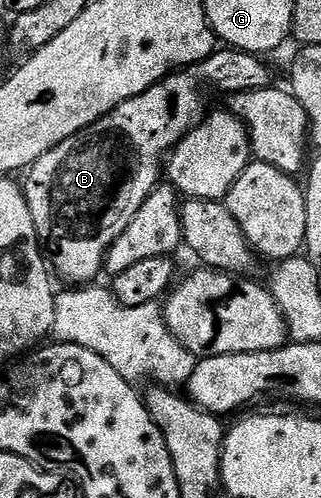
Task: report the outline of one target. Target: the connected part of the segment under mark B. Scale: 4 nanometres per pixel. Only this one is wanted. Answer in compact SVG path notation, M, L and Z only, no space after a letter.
M215 49L214 53L197 63L189 72L175 72L152 88L140 92L140 96L124 100L124 104L108 112L105 118L76 132L76 136L56 144L56 148L40 156L40 160L29 167L25 175L26 182L24 181L28 208L38 230L38 241L44 247L49 265L57 277L59 274L60 277L67 278L70 284L90 284L97 279L94 277L98 273L103 273L108 248L116 240L116 236L120 236L120 232L124 232L124 228L132 224L136 212L140 212L140 204L144 204L155 186L159 185L160 175L164 170L164 156L169 155L175 144L207 117L202 82L211 82L216 89L226 90L225 92L269 90L275 82L274 74L266 62L269 61L243 50Z

